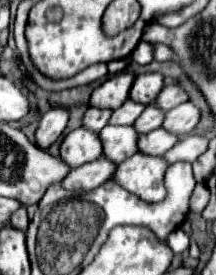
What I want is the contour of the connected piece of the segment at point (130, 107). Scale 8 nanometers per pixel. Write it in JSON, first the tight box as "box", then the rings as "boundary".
{"box":[110,100,144,126],"boundary":[[[126,100],[118,110],[112,112],[110,116],[110,124],[122,124],[122,126],[130,126],[136,122],[136,118],[142,114],[144,106],[132,100]]]}

